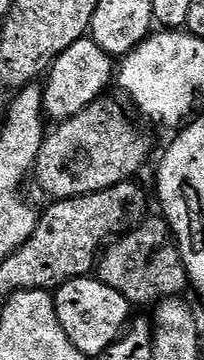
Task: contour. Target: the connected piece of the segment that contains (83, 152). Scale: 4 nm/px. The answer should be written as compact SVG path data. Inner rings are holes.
M96 101L81 113L58 124L55 132L43 140L35 162L33 179L52 200L76 199L109 189L118 183L136 178L135 174L147 163L151 143L143 131L127 120L127 115L115 103Z

